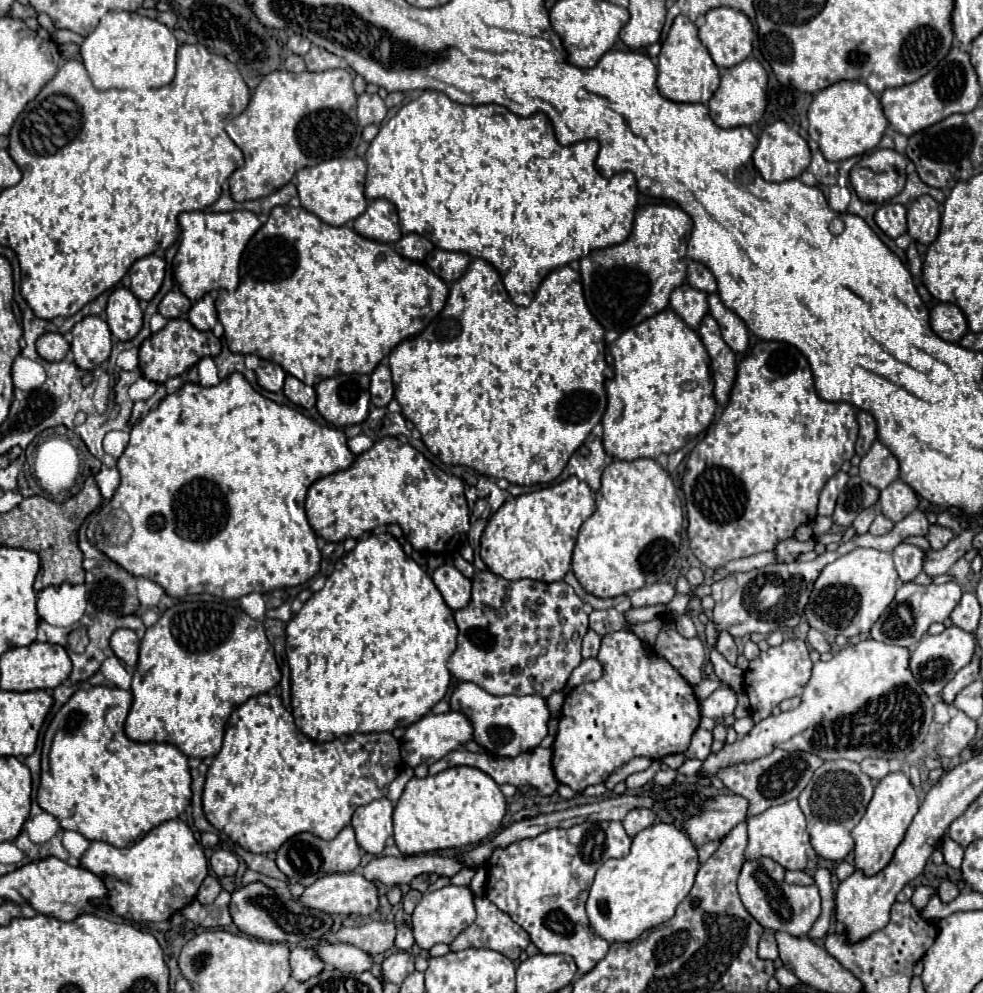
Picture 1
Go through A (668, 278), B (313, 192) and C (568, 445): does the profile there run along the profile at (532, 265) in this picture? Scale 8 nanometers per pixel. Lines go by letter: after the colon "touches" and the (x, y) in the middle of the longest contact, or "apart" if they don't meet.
A: touches (617, 243)
B: touches (365, 180)
C: touches (506, 288)

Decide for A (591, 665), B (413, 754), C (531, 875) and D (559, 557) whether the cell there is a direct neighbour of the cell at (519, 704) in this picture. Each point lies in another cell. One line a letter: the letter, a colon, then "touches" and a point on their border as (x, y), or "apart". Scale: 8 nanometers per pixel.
A: apart
B: touches (468, 719)
C: apart
D: apart

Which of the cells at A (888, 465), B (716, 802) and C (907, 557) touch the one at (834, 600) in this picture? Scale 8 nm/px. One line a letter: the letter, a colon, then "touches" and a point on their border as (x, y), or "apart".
A: apart
B: apart
C: touches (895, 568)

